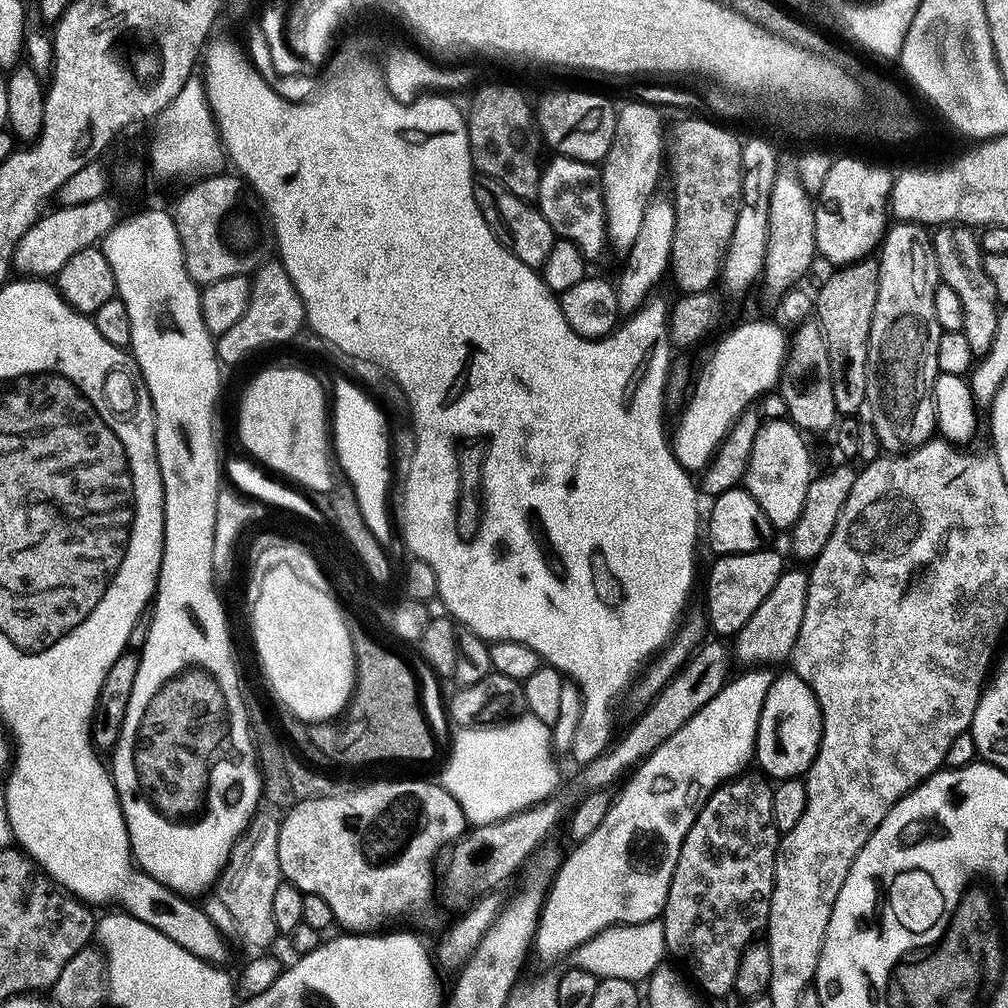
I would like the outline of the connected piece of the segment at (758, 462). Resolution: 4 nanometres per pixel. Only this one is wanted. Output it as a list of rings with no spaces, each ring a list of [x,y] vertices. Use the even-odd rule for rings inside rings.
[[[787,418],[768,420],[761,427],[754,442],[754,454],[750,458],[743,487],[752,495],[754,502],[762,506],[773,529],[791,530],[796,527],[798,518],[802,518],[802,510],[806,506],[806,493],[809,492],[814,479],[812,452],[808,449],[807,442],[809,443],[805,433]]]

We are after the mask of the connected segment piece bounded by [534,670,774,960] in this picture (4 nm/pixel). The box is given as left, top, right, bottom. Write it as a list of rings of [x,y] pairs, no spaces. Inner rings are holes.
[[[748,670],[745,672],[748,672],[745,676],[738,677],[739,675],[737,675],[731,682],[725,684],[724,689],[702,711],[694,714],[694,718],[690,722],[686,722],[686,726],[682,726],[682,730],[678,730],[678,734],[674,734],[674,738],[670,738],[670,742],[662,745],[649,760],[644,761],[631,773],[630,779],[632,781],[621,790],[620,797],[617,795],[613,799],[612,808],[606,814],[606,820],[602,822],[602,826],[598,826],[596,833],[590,834],[590,838],[579,841],[573,847],[576,849],[569,854],[568,861],[561,866],[556,880],[554,876],[554,879],[551,881],[548,898],[544,901],[544,912],[540,915],[540,928],[536,931],[536,939],[534,941],[535,955],[537,953],[544,960],[560,960],[563,956],[568,955],[569,957],[572,953],[575,953],[577,948],[581,948],[586,942],[605,932],[607,928],[619,928],[621,924],[652,924],[663,917],[664,907],[670,898],[670,886],[674,882],[674,870],[678,866],[678,858],[682,854],[682,846],[684,845],[686,834],[690,834],[698,814],[704,809],[708,799],[722,785],[737,779],[747,769],[744,767],[748,763],[750,765],[753,763],[756,754],[756,739],[758,738],[760,723],[762,722],[762,710],[766,706],[766,698],[770,694],[770,686],[774,676],[773,673],[768,673],[771,672],[768,670]]]

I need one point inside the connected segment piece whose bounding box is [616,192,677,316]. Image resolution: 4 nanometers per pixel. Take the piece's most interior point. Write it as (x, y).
(650, 259)

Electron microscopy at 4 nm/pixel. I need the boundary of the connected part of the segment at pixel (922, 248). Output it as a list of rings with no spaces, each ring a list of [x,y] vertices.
[[[897,223],[889,227],[878,252],[880,285],[878,306],[874,310],[870,330],[870,362],[868,363],[868,395],[872,408],[874,436],[884,452],[899,455],[933,441],[938,432],[936,416],[936,379],[941,376],[940,347],[945,330],[938,322],[936,290],[940,287],[940,271],[929,229],[922,224]]]

